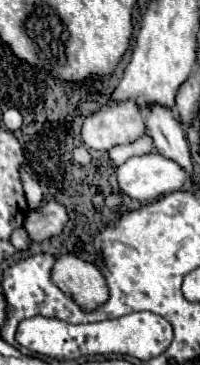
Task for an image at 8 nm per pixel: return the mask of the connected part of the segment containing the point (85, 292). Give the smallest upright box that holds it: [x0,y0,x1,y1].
[52,254,108,312]

